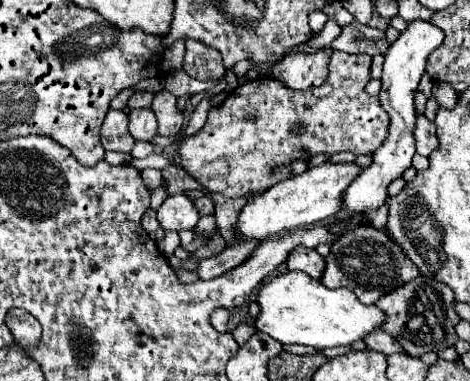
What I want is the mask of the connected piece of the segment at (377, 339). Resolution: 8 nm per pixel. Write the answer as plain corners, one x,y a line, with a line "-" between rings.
373,330
373,332
369,332
369,336
365,336
363,342
367,344
367,348
377,350
377,352
381,352
381,354
385,354
385,356
395,354
395,352
403,352
403,348
399,346
399,342
393,340
393,338
391,338
387,332
383,332
383,330

